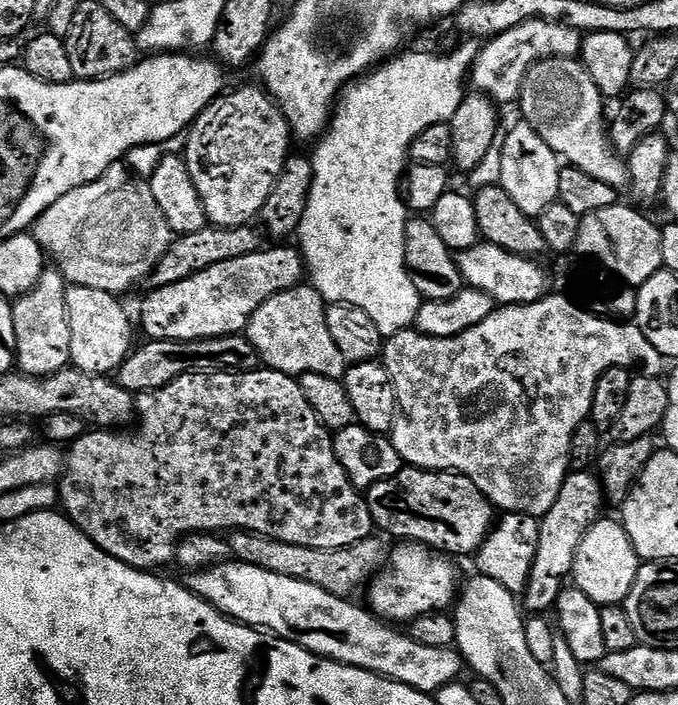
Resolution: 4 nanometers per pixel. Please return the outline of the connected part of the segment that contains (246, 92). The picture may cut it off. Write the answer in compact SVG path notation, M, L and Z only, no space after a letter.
M257 86L230 92L213 100L212 105L196 119L186 136L188 173L190 178L194 178L194 186L198 190L198 198L202 198L209 225L217 228L242 228L251 225L252 219L255 216L257 219L263 213L266 198L270 198L270 190L274 190L276 180L282 174L284 163L290 155L288 120L280 105L267 91Z

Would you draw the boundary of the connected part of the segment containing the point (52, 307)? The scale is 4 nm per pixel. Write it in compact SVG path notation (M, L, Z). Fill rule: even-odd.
M55 266L45 267L38 286L25 296L15 297L12 304L14 342L16 343L15 367L26 376L52 376L69 367L70 322L66 314L66 294L69 285Z

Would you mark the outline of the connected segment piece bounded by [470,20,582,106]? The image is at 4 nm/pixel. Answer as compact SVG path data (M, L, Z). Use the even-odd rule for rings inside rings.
M527 20L514 30L506 30L501 36L491 37L481 47L470 73L470 84L477 93L488 96L497 105L503 106L519 101L520 91L528 70L539 60L549 58L576 58L580 55L581 33L570 26L551 24L549 20Z

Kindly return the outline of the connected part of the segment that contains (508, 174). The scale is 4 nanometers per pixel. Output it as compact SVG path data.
M523 122L517 128L507 129L502 146L502 178L499 185L512 196L518 209L531 218L539 218L543 212L558 200L558 174L562 161L538 134Z

